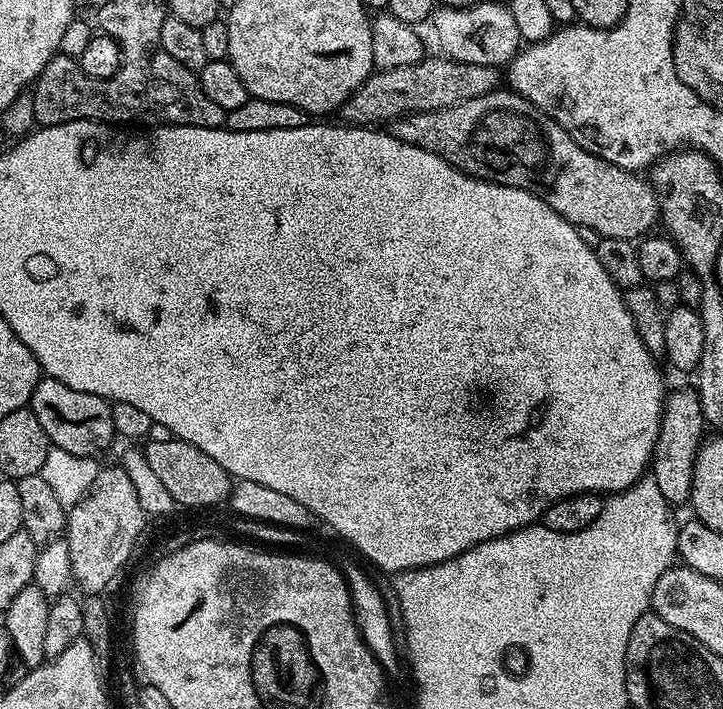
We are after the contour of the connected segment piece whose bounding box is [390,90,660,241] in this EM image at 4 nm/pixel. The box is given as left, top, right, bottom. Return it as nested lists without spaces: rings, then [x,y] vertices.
[[[493,90],[449,108],[428,109],[401,116],[391,121],[391,135],[430,154],[440,155],[446,163],[467,176],[534,192],[562,218],[566,218],[577,228],[591,228],[601,238],[609,236],[635,241],[655,229],[652,227],[660,220],[660,200],[651,183],[644,181],[643,184],[639,175],[606,162],[587,147],[580,148],[581,141],[569,129],[524,96],[511,90],[500,91]]]

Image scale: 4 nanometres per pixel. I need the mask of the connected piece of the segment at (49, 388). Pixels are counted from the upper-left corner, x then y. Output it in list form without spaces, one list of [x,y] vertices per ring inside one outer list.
[[[44,376],[36,383],[30,407],[38,422],[42,422],[42,430],[46,430],[49,441],[70,454],[95,457],[96,452],[102,451],[116,436],[109,401],[74,390],[52,376]]]

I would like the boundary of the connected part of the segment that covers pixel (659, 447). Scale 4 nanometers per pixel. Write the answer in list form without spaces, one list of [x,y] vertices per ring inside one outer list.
[[[684,388],[667,397],[664,415],[660,420],[660,436],[656,439],[656,451],[650,461],[650,476],[662,490],[662,498],[669,505],[687,505],[692,494],[692,475],[696,466],[696,456],[705,439],[706,425],[700,409],[700,397],[695,391]]]

